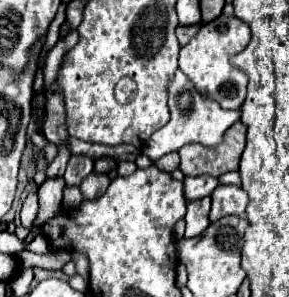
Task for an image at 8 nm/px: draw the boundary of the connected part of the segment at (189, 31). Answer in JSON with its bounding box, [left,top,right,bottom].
[176,24,200,46]

